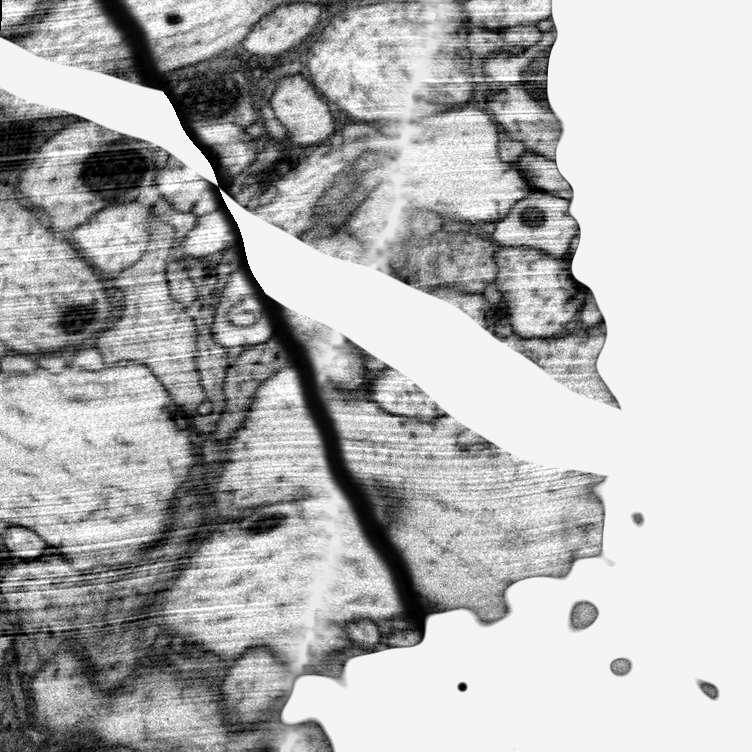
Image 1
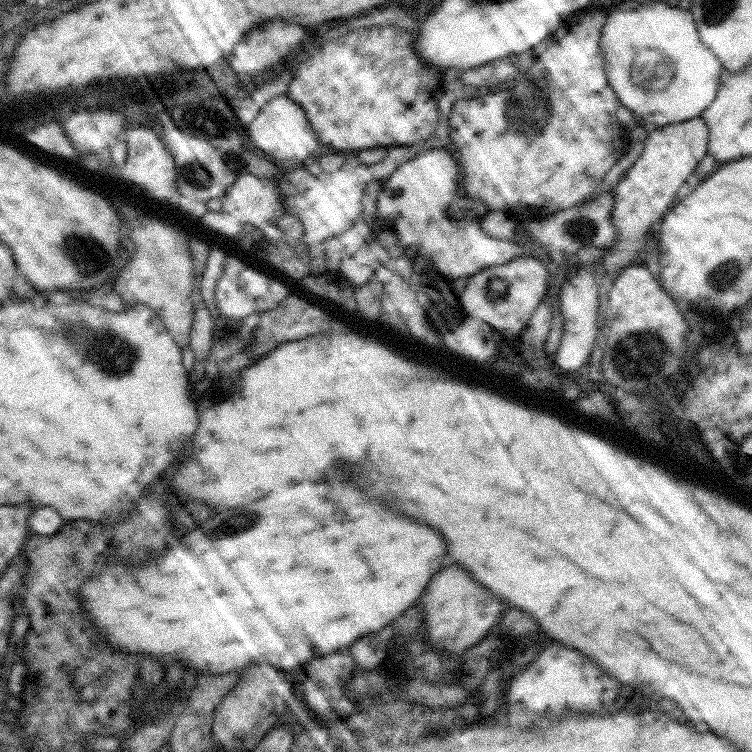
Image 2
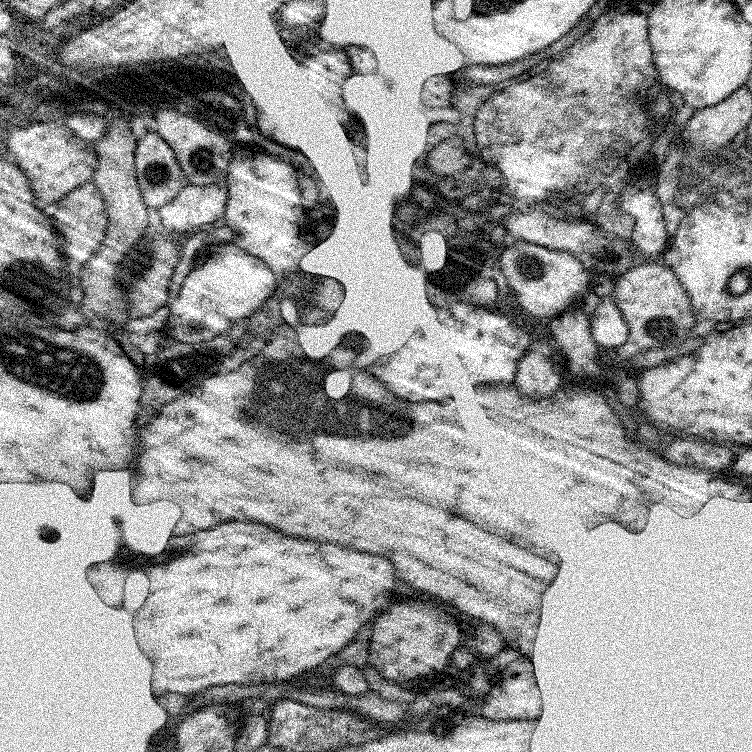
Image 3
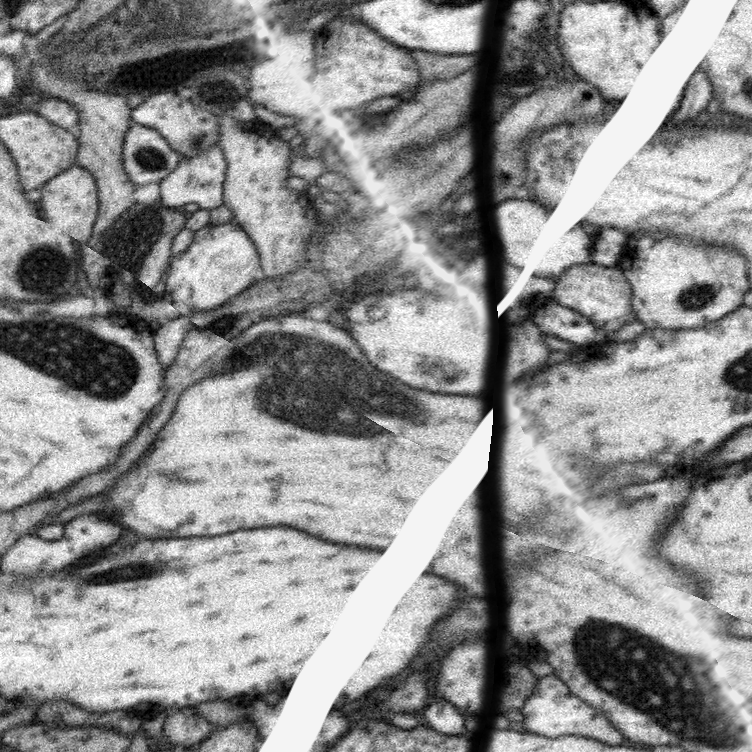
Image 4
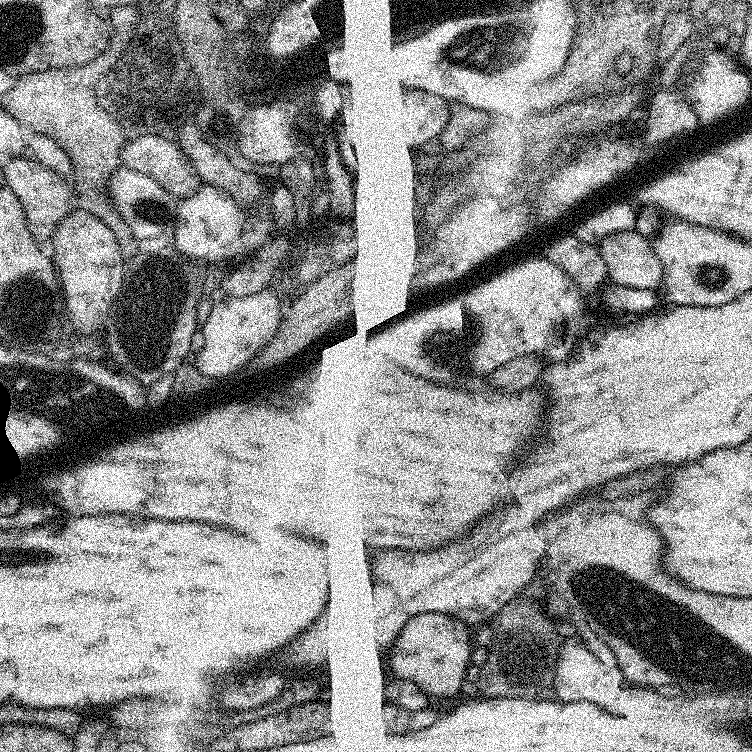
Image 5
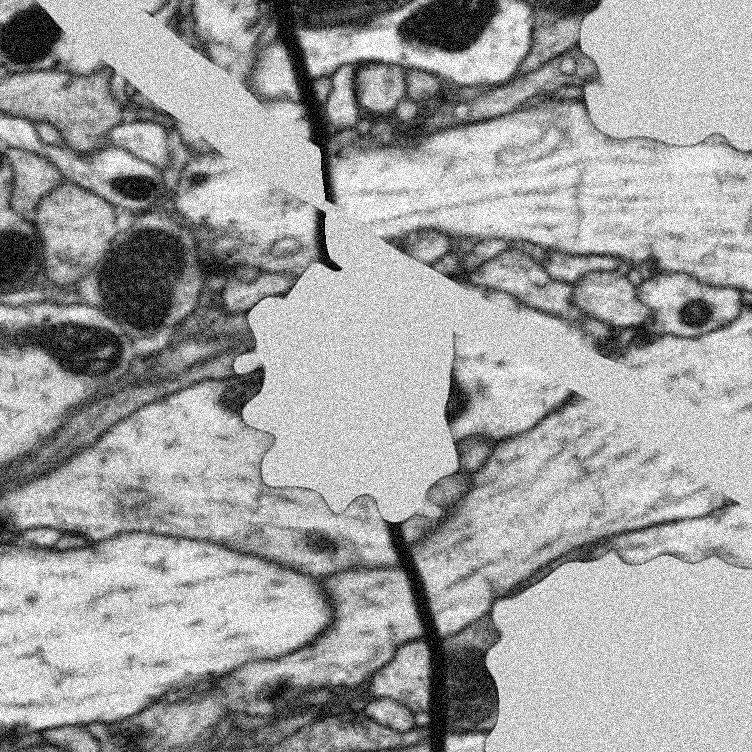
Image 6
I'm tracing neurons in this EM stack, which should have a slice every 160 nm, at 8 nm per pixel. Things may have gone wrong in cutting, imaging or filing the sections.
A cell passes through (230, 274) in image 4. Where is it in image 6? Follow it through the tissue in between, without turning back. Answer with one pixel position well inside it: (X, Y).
(238, 296)

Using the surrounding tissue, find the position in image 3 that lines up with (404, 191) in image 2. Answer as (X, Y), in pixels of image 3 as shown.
(434, 168)

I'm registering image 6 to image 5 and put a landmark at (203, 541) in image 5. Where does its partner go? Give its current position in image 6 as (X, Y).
(235, 553)

